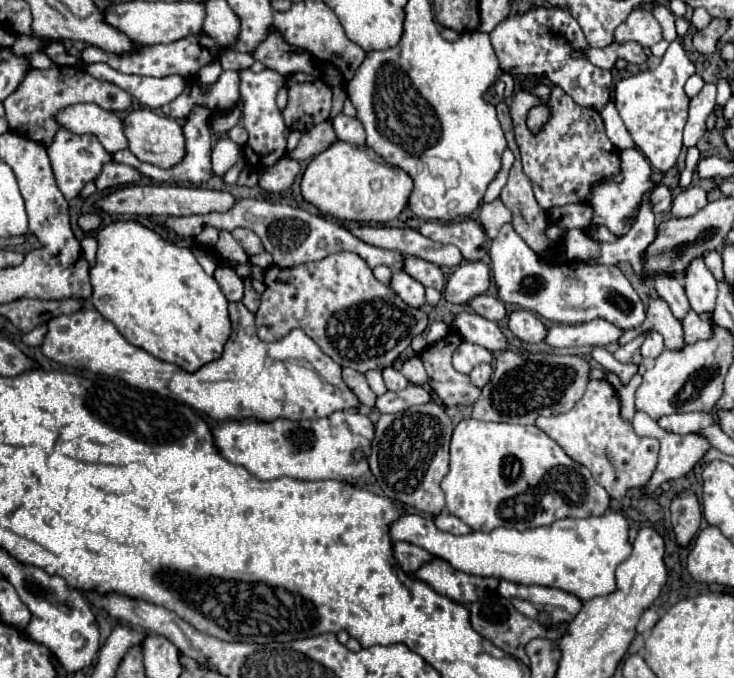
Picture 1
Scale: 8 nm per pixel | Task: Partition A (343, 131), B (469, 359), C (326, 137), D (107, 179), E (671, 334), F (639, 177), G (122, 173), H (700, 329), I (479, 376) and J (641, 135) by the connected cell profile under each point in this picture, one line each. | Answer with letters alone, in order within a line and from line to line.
A
B
C
D G
E
F
H
I
J

